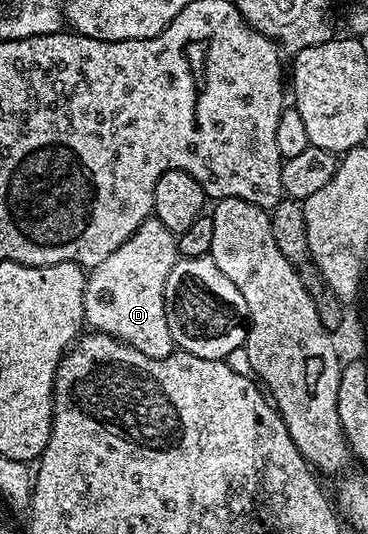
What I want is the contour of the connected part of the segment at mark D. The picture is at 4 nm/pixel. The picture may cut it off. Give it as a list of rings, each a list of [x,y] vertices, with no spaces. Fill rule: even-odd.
[[[148,218],[100,265],[96,265],[87,274],[84,288],[84,323],[99,335],[110,335],[119,339],[132,349],[140,349],[144,357],[166,359],[173,355],[176,348],[172,341],[172,333],[168,333],[168,317],[164,313],[164,281],[168,281],[168,273],[172,273],[172,265],[179,259],[178,240],[174,232],[168,230],[159,219]]]

